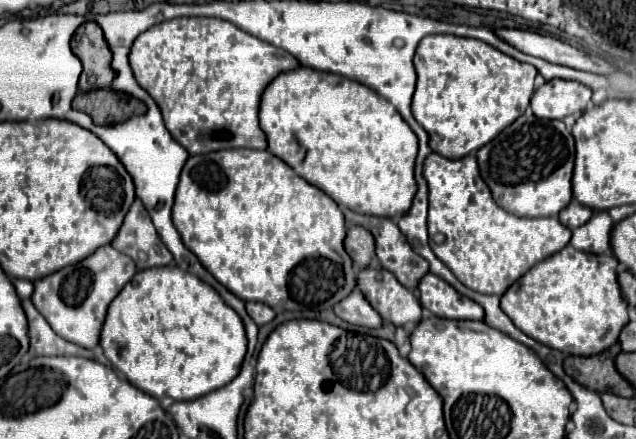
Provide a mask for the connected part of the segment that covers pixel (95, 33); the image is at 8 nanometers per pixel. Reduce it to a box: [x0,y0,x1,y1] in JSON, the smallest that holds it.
[72,22,114,90]

